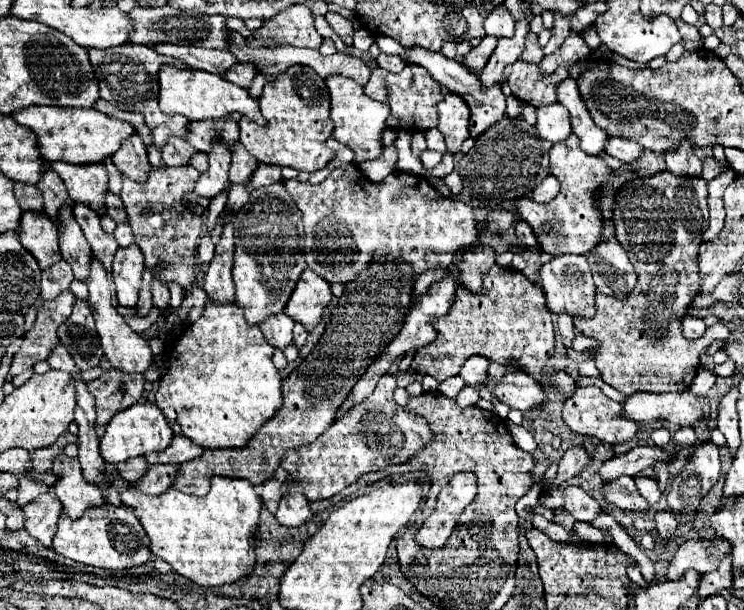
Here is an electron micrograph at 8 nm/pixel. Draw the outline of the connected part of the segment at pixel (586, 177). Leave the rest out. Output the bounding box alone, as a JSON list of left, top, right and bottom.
[517,135,611,255]

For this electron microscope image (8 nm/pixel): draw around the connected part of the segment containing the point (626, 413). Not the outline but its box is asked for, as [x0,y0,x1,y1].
[621,391,703,425]

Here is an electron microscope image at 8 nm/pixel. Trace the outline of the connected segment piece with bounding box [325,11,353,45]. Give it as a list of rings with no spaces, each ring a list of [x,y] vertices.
[[[329,11],[325,17],[327,17],[327,23],[331,25],[331,29],[341,37],[341,41],[349,45],[351,37],[353,37],[353,23],[349,19],[345,19],[343,15],[333,13],[333,11]]]

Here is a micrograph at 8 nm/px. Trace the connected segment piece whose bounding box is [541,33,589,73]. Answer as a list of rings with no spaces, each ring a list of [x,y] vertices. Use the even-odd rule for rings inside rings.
[[[571,33],[571,35],[565,39],[565,43],[563,43],[555,53],[547,55],[547,57],[541,61],[541,69],[543,69],[545,73],[553,73],[557,67],[571,67],[571,65],[575,65],[577,61],[581,61],[583,57],[587,57],[587,53],[589,53],[587,43],[585,43],[579,35]]]

